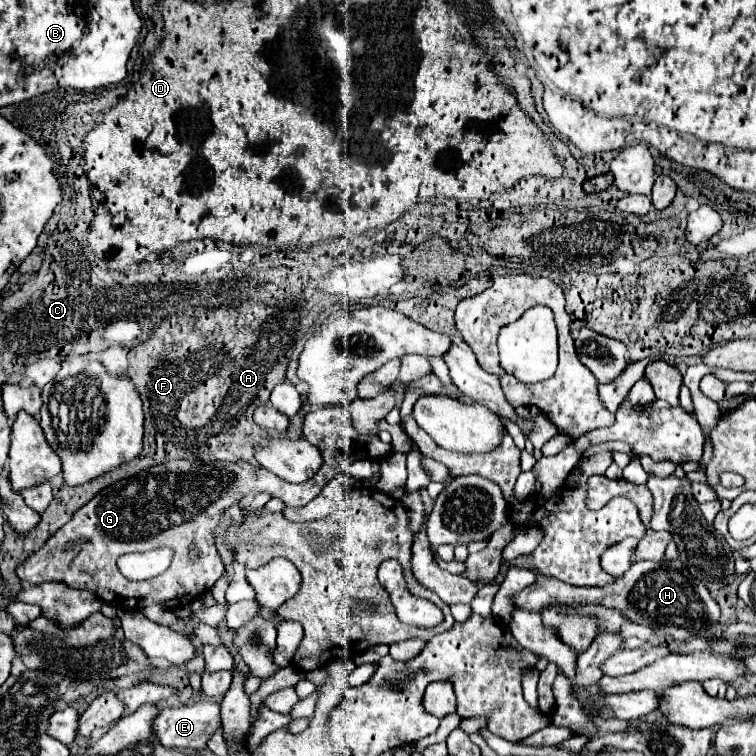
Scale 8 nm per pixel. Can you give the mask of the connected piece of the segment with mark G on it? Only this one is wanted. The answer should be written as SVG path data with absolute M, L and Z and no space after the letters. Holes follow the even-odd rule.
M340 407L308 413L304 419L304 437L320 449L324 459L320 471L304 483L284 483L264 467L246 471L240 465L224 461L214 461L210 465L168 461L100 491L100 495L76 511L72 521L60 527L60 531L56 531L56 535L52 535L52 539L48 539L40 551L36 551L18 567L18 575L28 585L64 581L76 589L90 589L102 601L116 603L120 609L130 607L142 611L148 605L162 605L170 611L176 611L186 607L190 601L210 591L224 573L222 559L214 547L212 531L226 517L224 513L232 507L236 493L248 497L256 491L268 491L272 497L282 499L288 507L304 507L334 475L342 473L344 467L354 463L358 457L368 457L372 453L372 441L374 451L378 451L378 459L390 453L390 445L382 443L378 437L366 437L352 431L348 413ZM80 537L88 539L84 547L76 547L76 551L64 551L64 543ZM158 547L168 547L174 551L166 573L146 581L130 581L118 571L116 559L120 555L136 551L142 553ZM190 547L198 549L198 559L188 557Z

